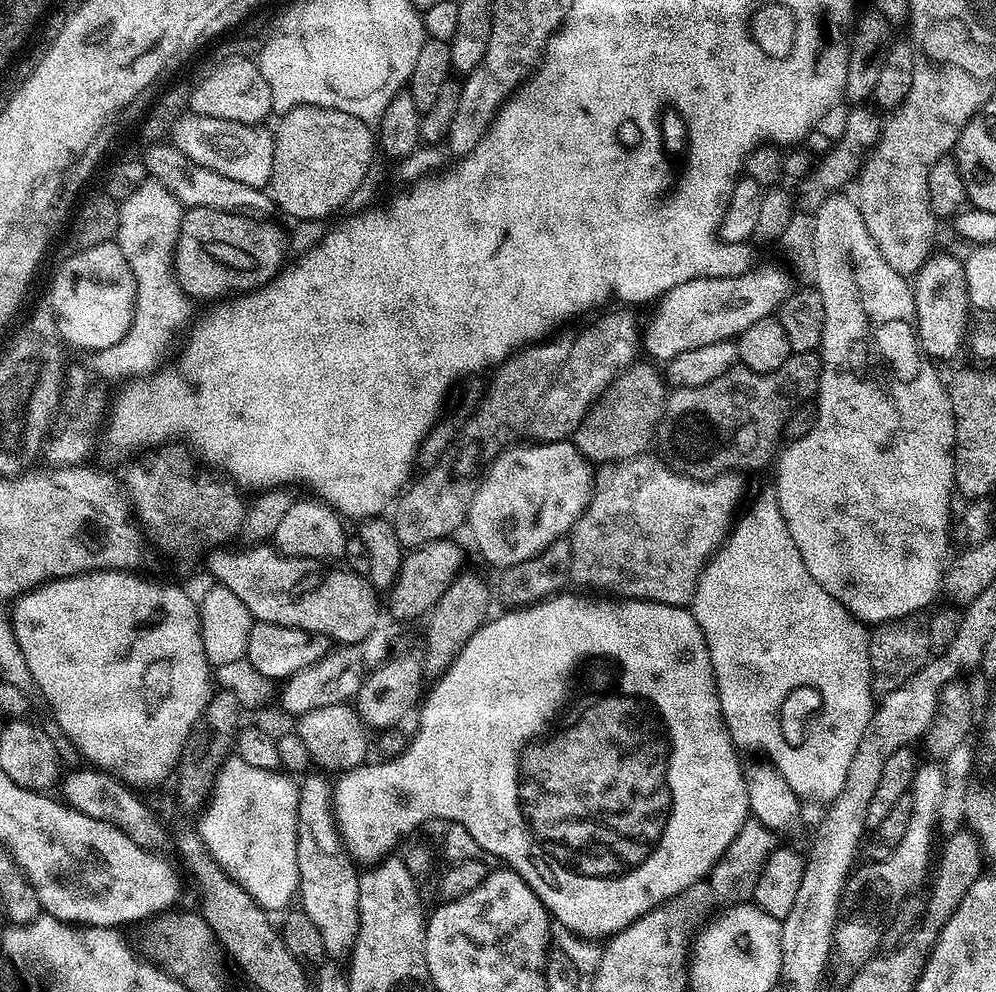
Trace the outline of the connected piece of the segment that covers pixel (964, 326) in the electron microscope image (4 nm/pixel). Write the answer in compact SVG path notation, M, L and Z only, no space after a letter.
M929 256L914 277L912 293L916 307L916 339L920 341L920 351L933 362L954 359L960 348L962 352L965 347L966 333L970 328L970 305L963 263L952 256Z

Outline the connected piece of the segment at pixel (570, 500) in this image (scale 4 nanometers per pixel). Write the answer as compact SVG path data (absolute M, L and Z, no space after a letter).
M549 439L547 443L521 443L519 446L505 448L486 469L474 494L466 528L467 531L472 531L472 540L476 543L481 558L486 563L493 564L496 570L526 562L526 558L534 558L542 550L546 550L550 542L567 537L580 515L588 508L594 483L593 465L578 451L571 439Z

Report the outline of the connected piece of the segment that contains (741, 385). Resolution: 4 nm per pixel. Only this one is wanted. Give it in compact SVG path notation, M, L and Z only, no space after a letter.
M793 352L790 358L786 358L786 362L782 362L782 366L778 366L778 370L773 372L752 372L743 366L737 366L730 369L726 374L722 374L722 378L714 378L714 382L706 382L706 386L690 386L689 388L677 387L675 390L669 391L668 400L664 403L664 416L660 420L658 435L655 437L655 447L660 447L658 451L659 459L674 472L679 472L681 477L695 480L697 482L709 482L717 480L719 476L725 474L745 474L744 472L756 472L759 468L764 468L773 463L774 457L778 452L778 445L782 440L784 423L790 418L790 414L798 406L809 403L815 397L816 389L820 387L820 358L816 352Z

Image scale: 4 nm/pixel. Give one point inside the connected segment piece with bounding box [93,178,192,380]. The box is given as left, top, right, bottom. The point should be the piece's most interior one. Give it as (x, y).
(150, 219)

